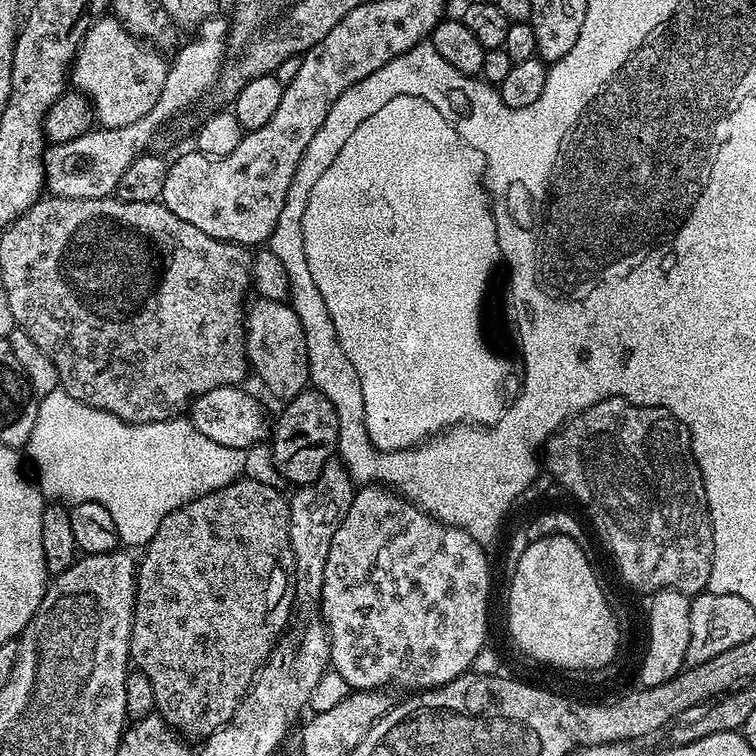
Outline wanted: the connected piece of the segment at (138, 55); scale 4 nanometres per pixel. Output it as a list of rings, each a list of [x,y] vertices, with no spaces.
[[[105,14],[88,27],[70,69],[70,84],[83,92],[92,106],[94,120],[102,128],[121,128],[138,122],[142,114],[154,110],[154,102],[166,86],[169,61],[163,60],[153,45],[130,34],[115,15]]]

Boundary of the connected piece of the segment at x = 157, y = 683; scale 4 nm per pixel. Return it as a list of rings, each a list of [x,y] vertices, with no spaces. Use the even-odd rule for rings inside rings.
[[[247,478],[235,480],[221,488],[215,488],[204,496],[197,496],[188,504],[182,505],[178,510],[166,514],[162,518],[162,526],[158,526],[158,534],[143,549],[138,560],[136,573],[136,605],[132,619],[132,633],[130,634],[130,650],[128,655],[131,663],[146,678],[150,678],[150,686],[154,686],[154,702],[156,712],[175,730],[185,741],[203,742],[210,734],[214,734],[238,710],[244,695],[252,687],[256,673],[268,662],[281,639],[280,631],[288,624],[288,615],[294,609],[293,576],[295,574],[294,552],[290,544],[290,510],[289,497],[280,493],[279,487],[263,485],[262,482]]]

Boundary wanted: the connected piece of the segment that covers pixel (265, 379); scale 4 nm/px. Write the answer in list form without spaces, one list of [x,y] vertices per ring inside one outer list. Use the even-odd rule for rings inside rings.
[[[253,299],[246,308],[246,331],[244,334],[244,347],[248,349],[248,362],[251,371],[268,387],[272,396],[277,396],[280,402],[287,402],[309,387],[308,374],[308,347],[306,334],[302,330],[302,322],[298,322],[298,314],[292,309],[291,303],[283,300]]]

